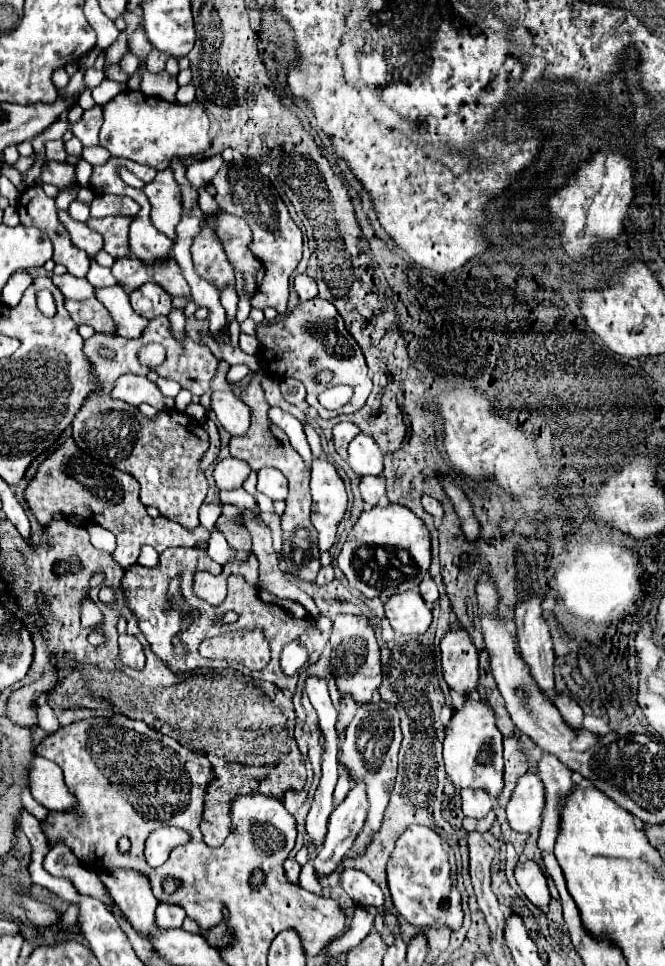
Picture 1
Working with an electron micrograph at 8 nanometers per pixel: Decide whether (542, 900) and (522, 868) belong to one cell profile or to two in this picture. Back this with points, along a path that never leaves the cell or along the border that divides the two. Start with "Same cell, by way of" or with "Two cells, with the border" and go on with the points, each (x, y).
Same cell, by way of (537, 881)

